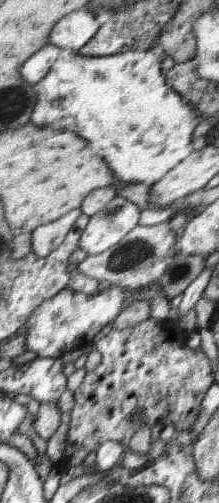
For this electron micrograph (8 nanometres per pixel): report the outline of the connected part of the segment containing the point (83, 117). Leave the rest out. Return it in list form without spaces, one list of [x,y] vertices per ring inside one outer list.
[[[161,45],[154,46],[152,49],[129,50],[120,54],[101,57],[80,56],[77,52],[73,52],[73,50],[69,52],[69,50],[71,50],[69,46],[61,48],[61,54],[59,54],[58,60],[55,60],[47,76],[33,86],[35,87],[35,95],[41,96],[41,104],[37,104],[37,112],[33,112],[33,126],[53,128],[53,130],[61,130],[61,132],[71,130],[71,132],[77,132],[77,136],[85,136],[85,140],[93,140],[93,148],[97,148],[97,156],[105,156],[105,160],[109,160],[109,164],[113,164],[113,172],[117,172],[118,180],[127,182],[129,185],[145,183],[151,187],[192,154],[193,130],[202,120],[199,120],[200,113],[191,104],[183,104],[181,96],[177,96],[176,89],[167,85],[161,69],[164,58]]]

